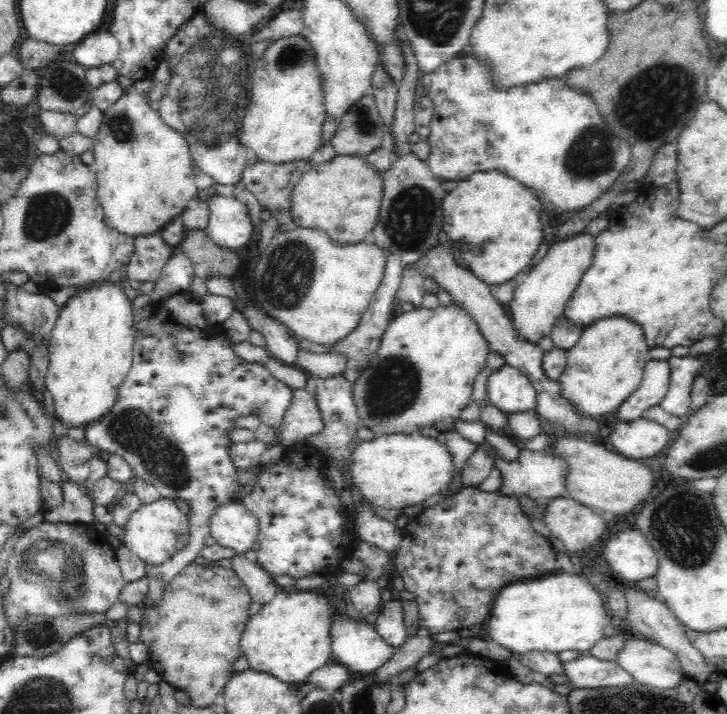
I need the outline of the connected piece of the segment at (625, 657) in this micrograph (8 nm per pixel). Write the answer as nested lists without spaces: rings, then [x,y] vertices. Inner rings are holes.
[[[629,639],[620,651],[614,662],[632,674],[636,683],[668,689],[682,682],[683,668],[677,656],[658,643]]]

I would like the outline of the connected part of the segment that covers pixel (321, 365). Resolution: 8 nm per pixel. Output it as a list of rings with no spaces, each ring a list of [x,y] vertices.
[[[300,349],[296,364],[302,366],[309,376],[325,379],[345,372],[346,355],[334,351],[312,352]]]

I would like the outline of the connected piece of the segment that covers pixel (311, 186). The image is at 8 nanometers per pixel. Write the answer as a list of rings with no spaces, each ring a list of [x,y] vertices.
[[[334,156],[324,163],[314,164],[310,170],[302,174],[294,187],[291,198],[291,216],[293,226],[315,228],[325,232],[334,244],[358,244],[366,238],[366,234],[377,225],[378,215],[383,197],[383,179],[381,172],[372,168],[364,156]]]

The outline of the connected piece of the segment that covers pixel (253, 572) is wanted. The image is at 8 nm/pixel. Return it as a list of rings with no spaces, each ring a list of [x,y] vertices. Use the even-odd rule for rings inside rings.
[[[237,553],[231,559],[231,568],[236,571],[238,578],[246,585],[246,590],[250,593],[252,601],[268,604],[279,590],[280,586],[274,581],[273,576],[269,575],[257,563],[249,561],[244,553]]]

